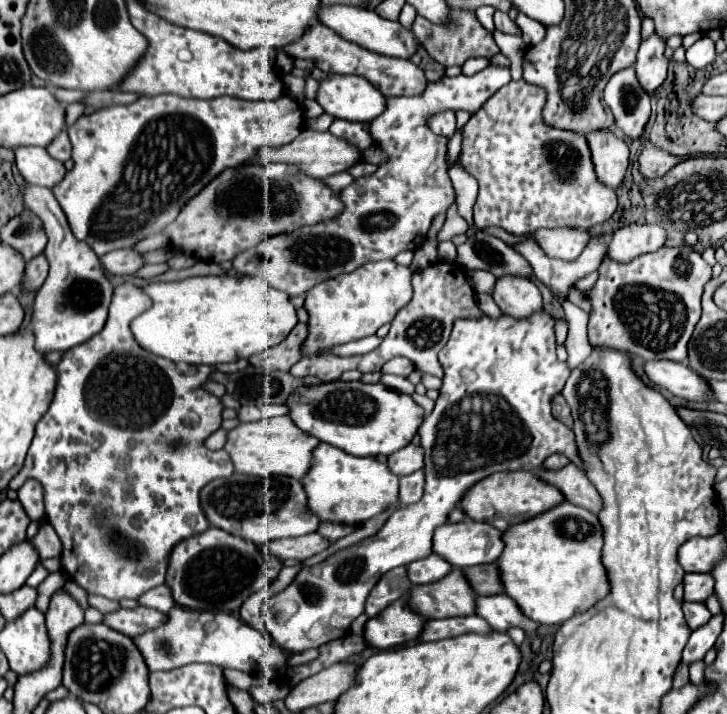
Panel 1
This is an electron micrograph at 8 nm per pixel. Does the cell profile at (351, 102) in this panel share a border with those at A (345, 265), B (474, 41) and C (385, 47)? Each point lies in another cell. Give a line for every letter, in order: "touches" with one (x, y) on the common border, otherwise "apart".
A: touches (381, 113)
B: apart
C: apart

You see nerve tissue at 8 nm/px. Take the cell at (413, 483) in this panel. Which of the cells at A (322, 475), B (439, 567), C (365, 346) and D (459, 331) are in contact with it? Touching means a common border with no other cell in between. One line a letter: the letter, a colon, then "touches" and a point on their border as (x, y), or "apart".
A: touches (398, 491)
B: apart
C: apart
D: touches (423, 490)

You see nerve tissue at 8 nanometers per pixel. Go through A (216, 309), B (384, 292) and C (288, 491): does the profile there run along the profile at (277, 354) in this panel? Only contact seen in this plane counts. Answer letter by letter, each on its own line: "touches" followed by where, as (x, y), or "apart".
A: touches (276, 344)
B: touches (304, 339)
C: apart

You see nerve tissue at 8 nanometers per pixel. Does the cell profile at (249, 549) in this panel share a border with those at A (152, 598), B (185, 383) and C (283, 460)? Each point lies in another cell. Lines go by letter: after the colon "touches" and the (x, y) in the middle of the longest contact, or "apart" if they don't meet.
A: touches (171, 593)
B: touches (174, 547)
C: apart

